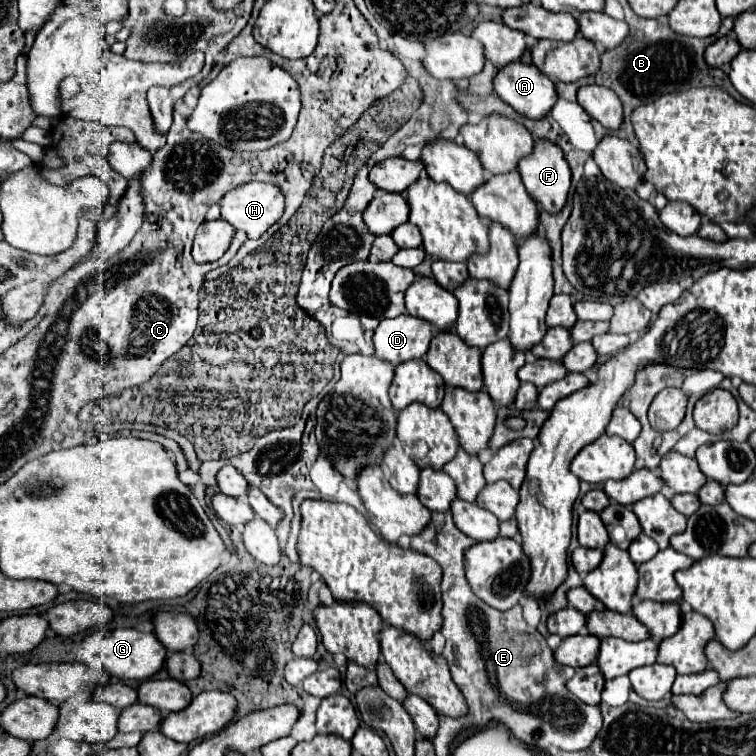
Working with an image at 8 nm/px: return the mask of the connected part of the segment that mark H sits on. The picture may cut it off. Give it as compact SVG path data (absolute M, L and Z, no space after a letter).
M251 181L251 183L243 183L243 185L235 187L233 191L227 191L223 195L223 199L219 201L219 205L221 205L221 217L229 225L233 225L237 231L243 231L249 239L259 239L283 215L285 197L283 197L281 189L271 183Z

